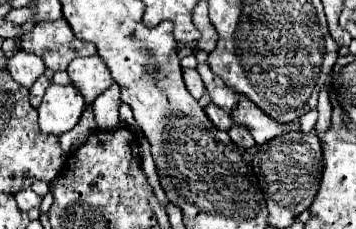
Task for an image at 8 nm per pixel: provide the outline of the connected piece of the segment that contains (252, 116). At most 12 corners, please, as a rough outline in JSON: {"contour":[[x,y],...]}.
{"contour":[[245,97],[231,119],[245,125],[257,145],[285,131],[299,131],[299,121],[281,125]]}

